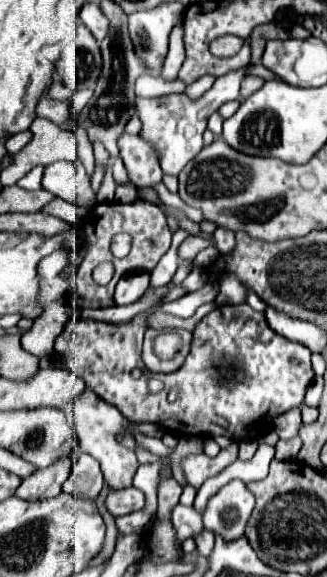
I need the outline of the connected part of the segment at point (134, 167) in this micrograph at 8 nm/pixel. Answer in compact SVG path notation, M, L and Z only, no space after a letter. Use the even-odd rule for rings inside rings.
M124 135L118 141L120 157L128 169L130 181L140 187L152 187L162 181L162 169L152 145L146 145L138 135Z

